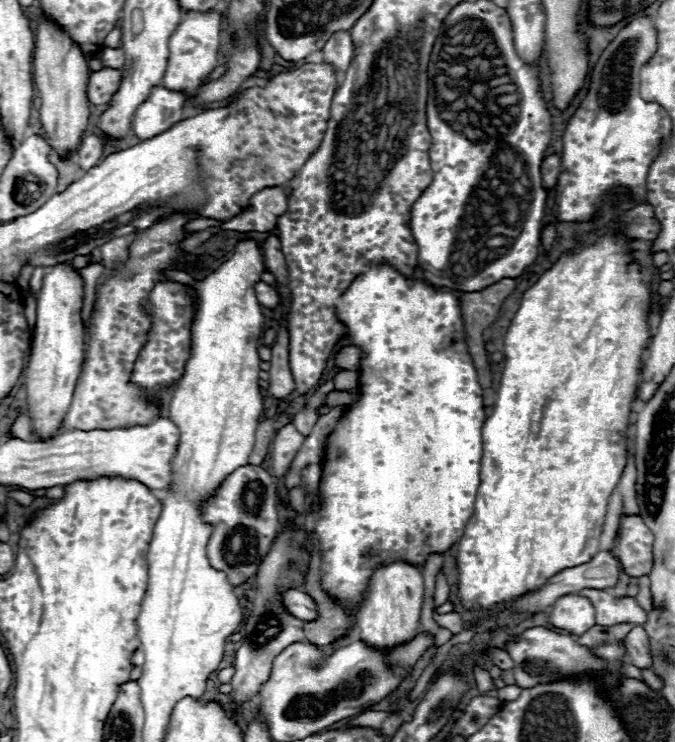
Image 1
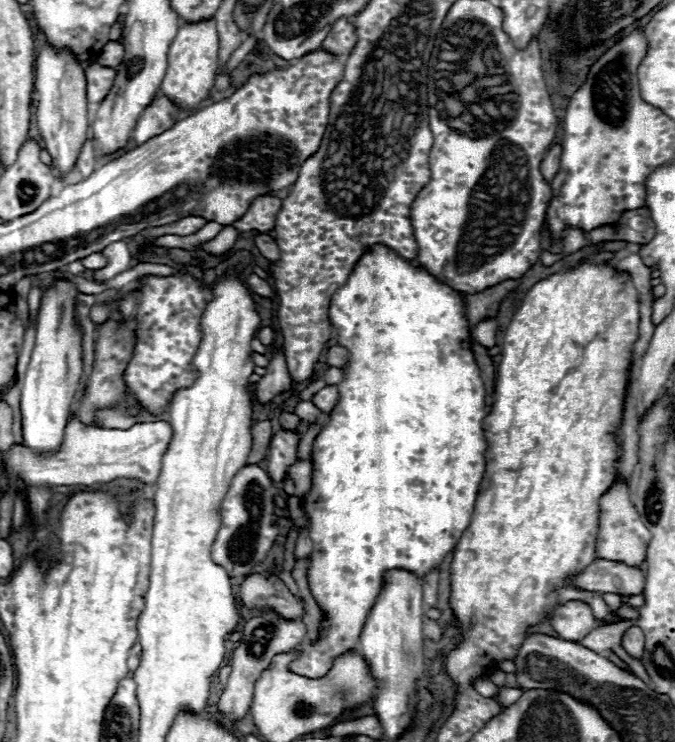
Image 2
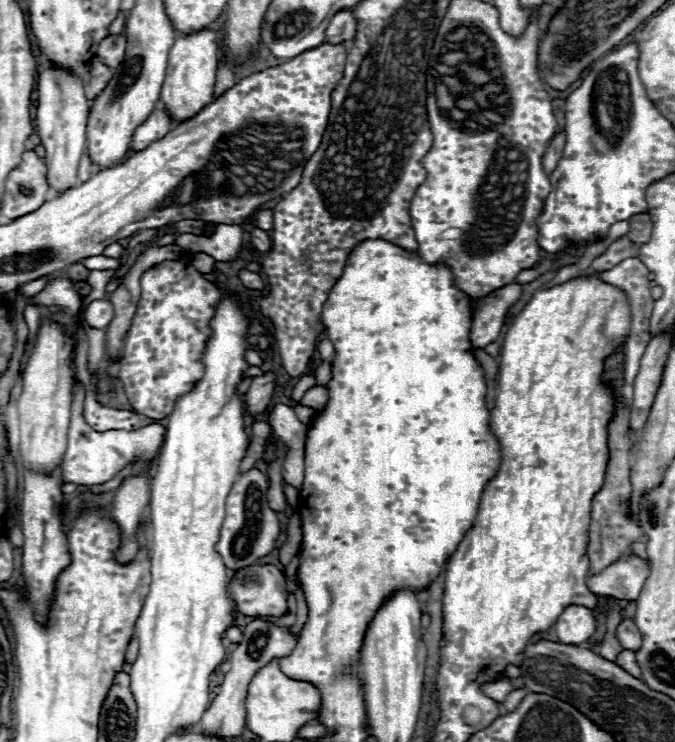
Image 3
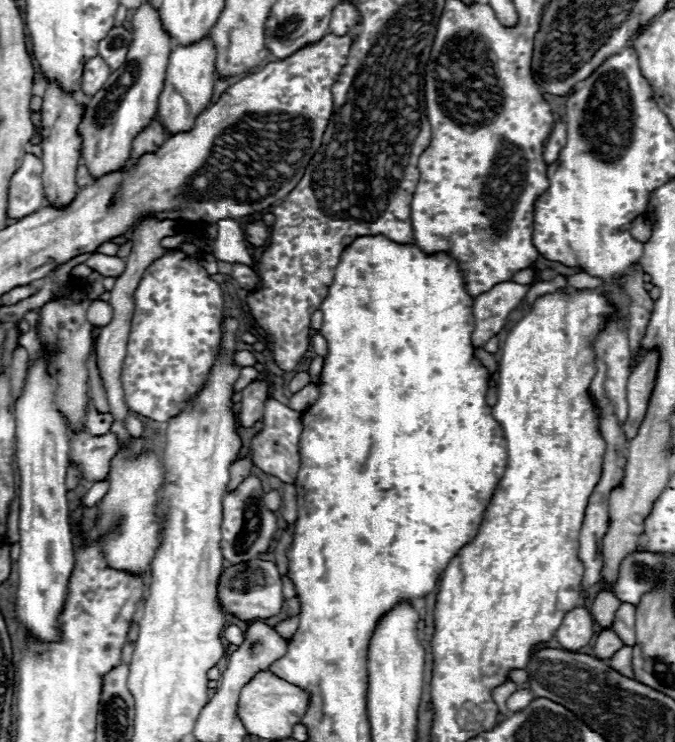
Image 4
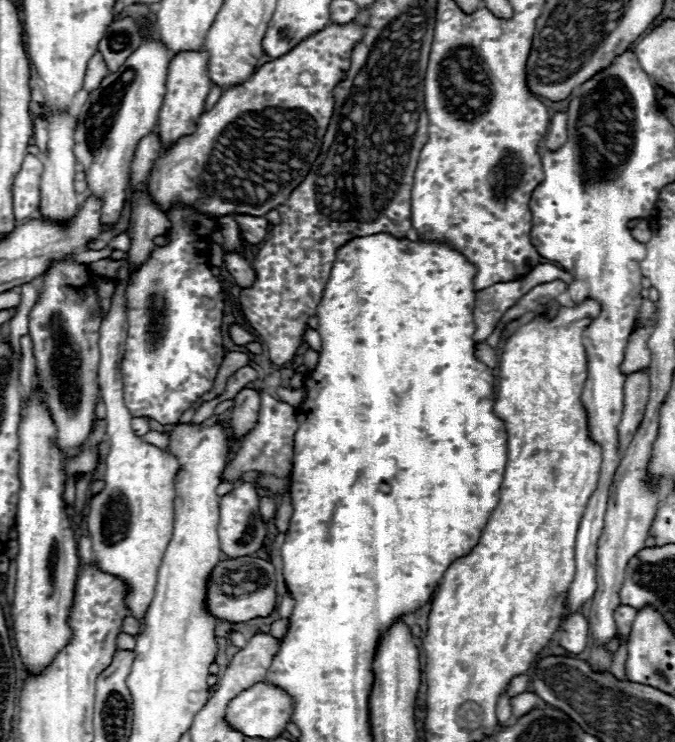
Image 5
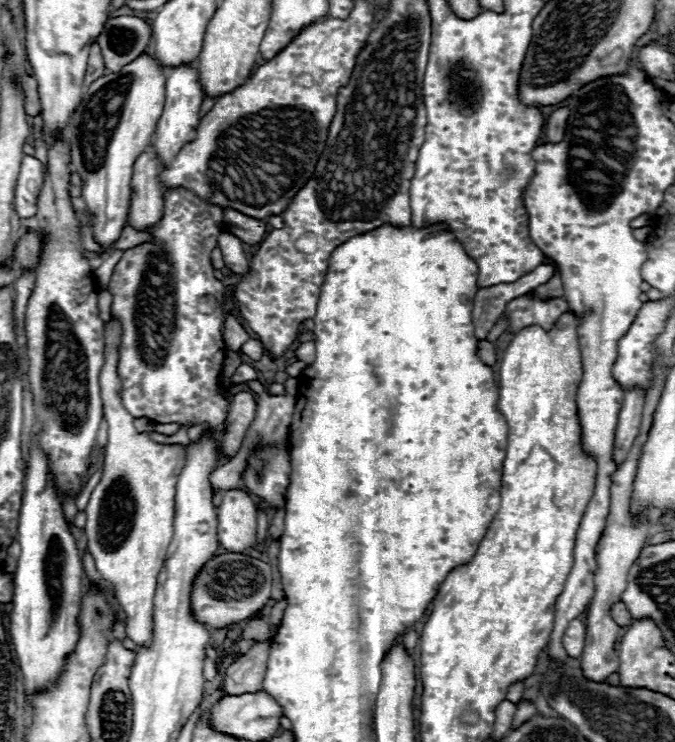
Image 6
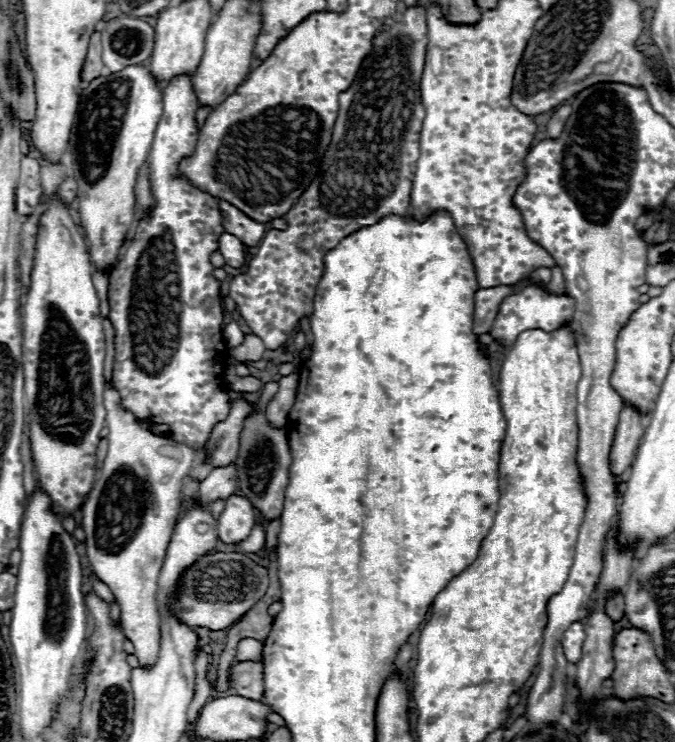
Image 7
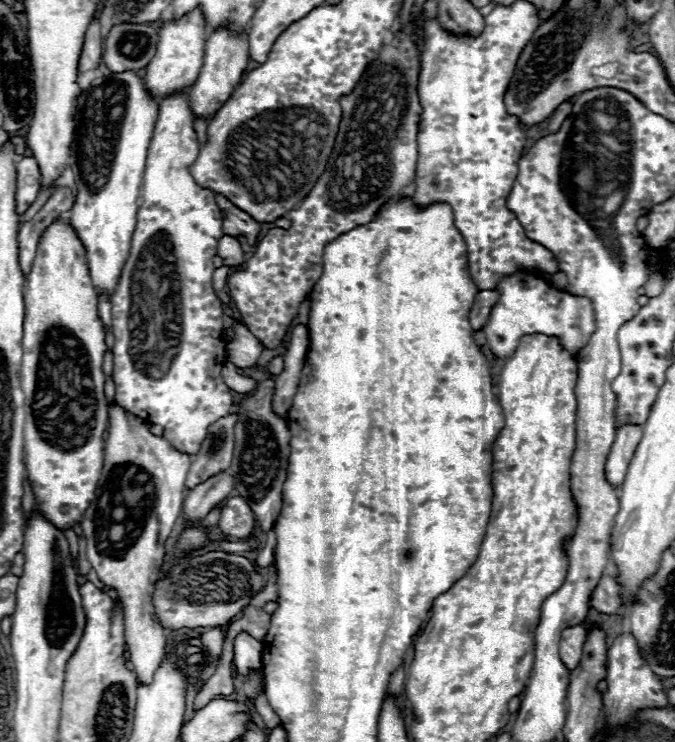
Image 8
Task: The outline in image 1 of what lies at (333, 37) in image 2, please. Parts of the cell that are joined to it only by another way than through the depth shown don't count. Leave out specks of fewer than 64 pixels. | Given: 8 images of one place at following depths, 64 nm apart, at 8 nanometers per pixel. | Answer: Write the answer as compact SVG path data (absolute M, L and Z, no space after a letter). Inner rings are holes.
M334 32L330 36L330 40L326 42L326 46L322 48L322 54L324 54L324 62L332 64L338 74L344 74L352 62L352 56L354 56L354 46L352 46L350 34Z

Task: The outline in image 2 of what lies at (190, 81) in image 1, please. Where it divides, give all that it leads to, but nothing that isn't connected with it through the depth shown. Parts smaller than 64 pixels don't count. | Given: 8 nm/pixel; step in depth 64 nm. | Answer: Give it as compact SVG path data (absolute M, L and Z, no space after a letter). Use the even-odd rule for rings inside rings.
M200 20L200 22L184 22L180 24L170 50L168 50L168 68L166 76L162 80L160 92L170 96L170 100L176 100L180 108L194 108L202 100L208 98L208 94L214 88L218 68L218 30L216 20Z

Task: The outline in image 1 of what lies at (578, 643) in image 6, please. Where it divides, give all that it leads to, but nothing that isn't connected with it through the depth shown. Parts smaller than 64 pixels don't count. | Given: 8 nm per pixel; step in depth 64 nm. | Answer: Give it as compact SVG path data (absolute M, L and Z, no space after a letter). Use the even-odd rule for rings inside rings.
M564 594L550 608L550 622L574 636L582 636L594 626L594 606L586 596Z

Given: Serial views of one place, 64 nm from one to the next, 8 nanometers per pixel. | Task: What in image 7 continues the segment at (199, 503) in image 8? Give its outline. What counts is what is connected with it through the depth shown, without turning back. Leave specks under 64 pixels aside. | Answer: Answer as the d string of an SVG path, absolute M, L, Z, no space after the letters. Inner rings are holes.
M236 464L214 468L200 484L202 504L208 506L216 498L228 498L236 488Z

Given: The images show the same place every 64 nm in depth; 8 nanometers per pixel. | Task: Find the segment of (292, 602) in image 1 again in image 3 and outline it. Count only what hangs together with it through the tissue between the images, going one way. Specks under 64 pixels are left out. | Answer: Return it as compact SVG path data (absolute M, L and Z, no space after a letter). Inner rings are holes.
M248 566L230 580L236 610L246 616L284 616L288 612L288 590L284 576L274 566Z

